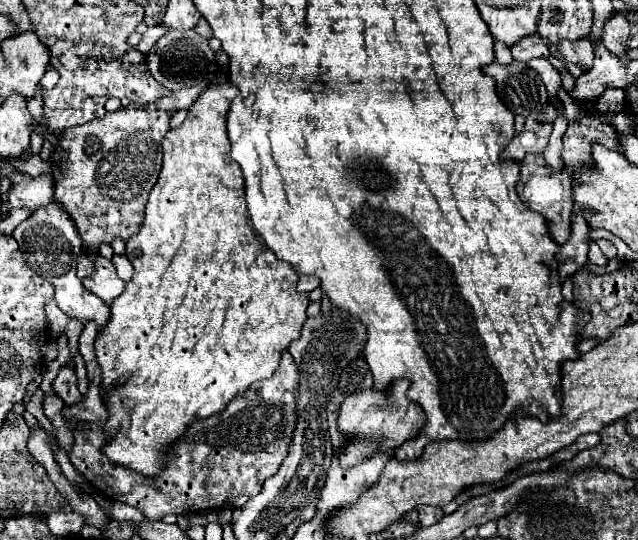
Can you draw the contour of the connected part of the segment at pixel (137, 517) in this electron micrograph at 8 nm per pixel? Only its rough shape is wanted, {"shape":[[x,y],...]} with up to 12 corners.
{"shape":[[112,503],[116,521],[142,521],[142,511],[136,507]]}

